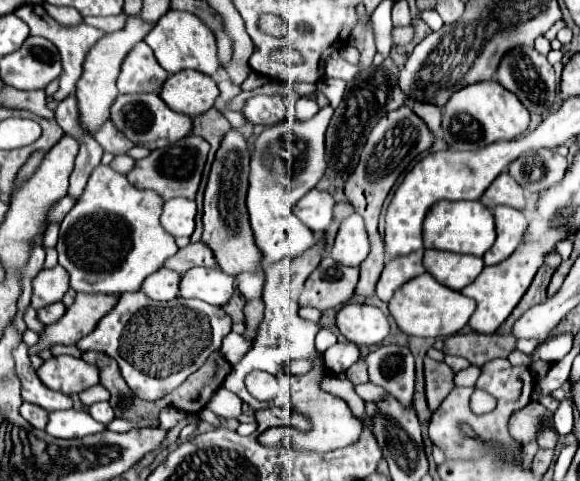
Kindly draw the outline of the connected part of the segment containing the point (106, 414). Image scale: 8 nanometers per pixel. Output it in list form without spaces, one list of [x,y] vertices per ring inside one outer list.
[[[108,402],[92,404],[92,406],[88,408],[88,412],[94,416],[94,420],[98,420],[98,422],[102,422],[102,424],[108,424],[108,422],[114,420],[114,410],[112,410],[112,406],[110,406]]]

